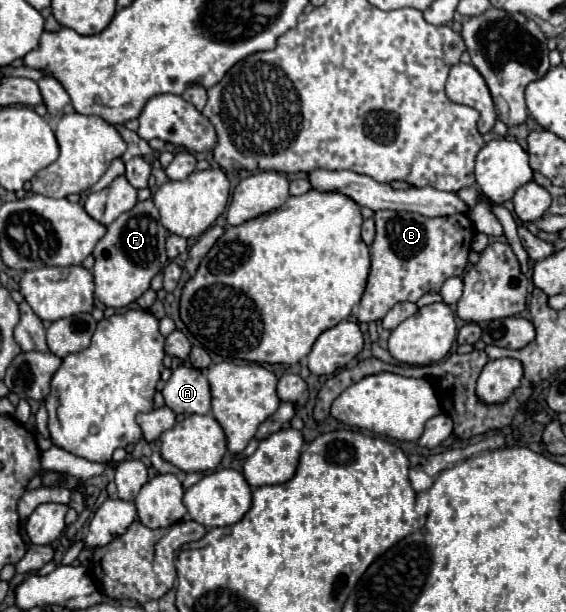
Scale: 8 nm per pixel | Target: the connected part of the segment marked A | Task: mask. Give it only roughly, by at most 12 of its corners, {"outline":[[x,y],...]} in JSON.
{"outline":[[172,372],[162,396],[176,414],[208,414],[208,378]]}

